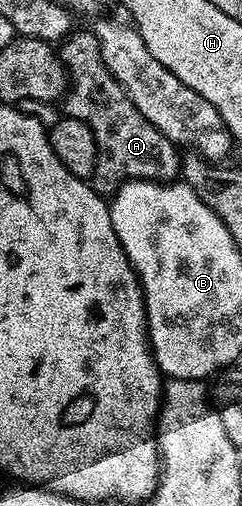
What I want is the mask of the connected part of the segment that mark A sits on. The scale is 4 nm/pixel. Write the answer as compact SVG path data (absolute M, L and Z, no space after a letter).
M71 32L61 42L60 56L68 74L68 88L64 94L65 116L82 120L95 136L98 154L93 184L99 190L110 191L124 181L175 180L180 173L179 150L159 129L152 127L152 123L148 123L140 111L136 111L122 85L102 61L98 40L93 32Z

